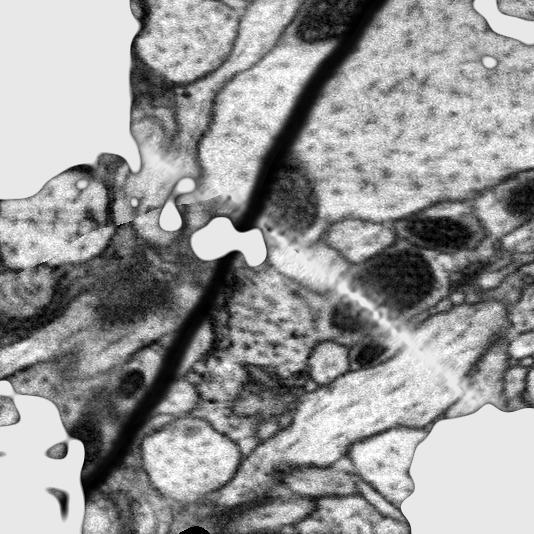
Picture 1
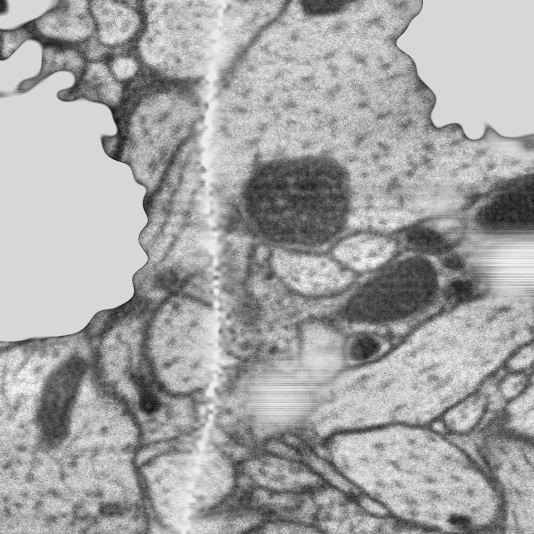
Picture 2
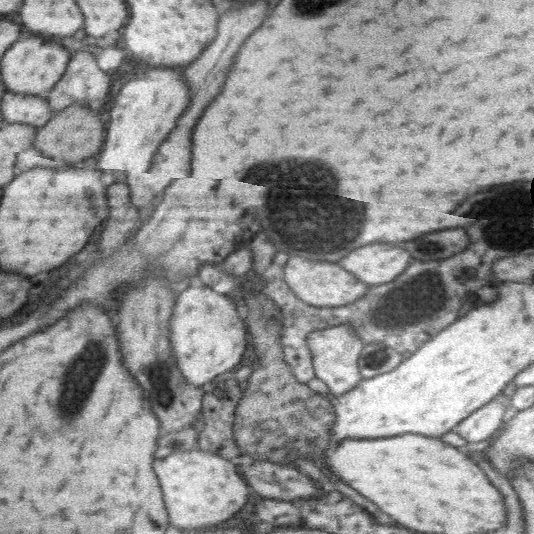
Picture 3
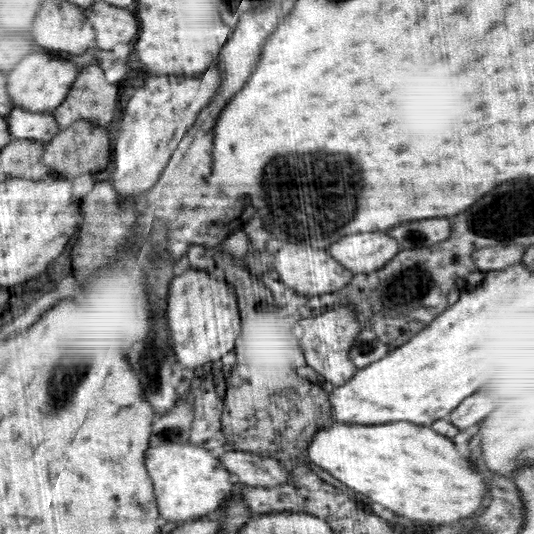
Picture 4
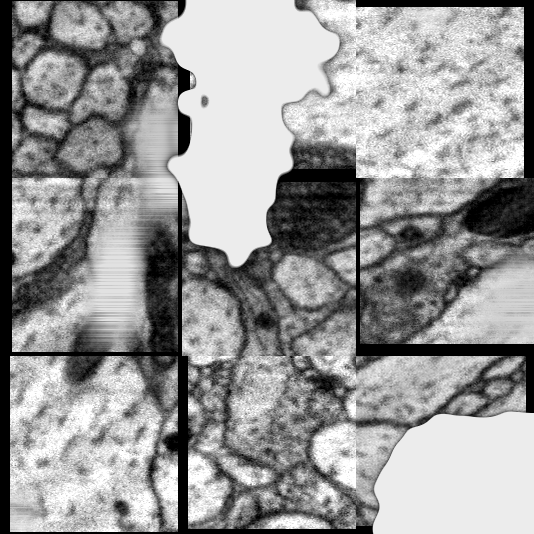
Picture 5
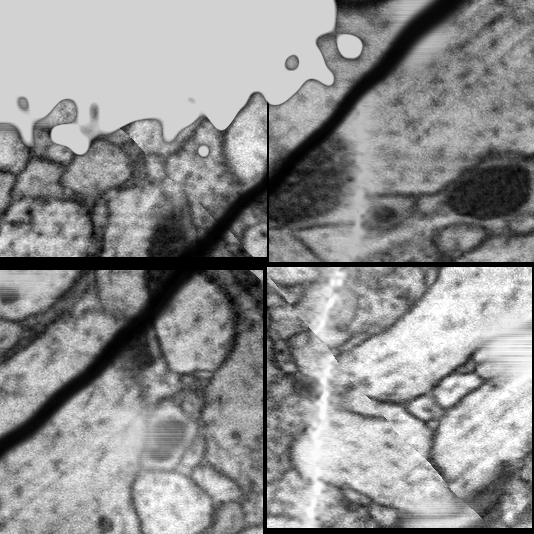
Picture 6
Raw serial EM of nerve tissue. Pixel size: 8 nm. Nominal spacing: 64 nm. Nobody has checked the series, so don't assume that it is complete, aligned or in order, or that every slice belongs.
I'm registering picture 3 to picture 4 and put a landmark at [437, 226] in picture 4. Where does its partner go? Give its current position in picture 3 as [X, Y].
[447, 238]

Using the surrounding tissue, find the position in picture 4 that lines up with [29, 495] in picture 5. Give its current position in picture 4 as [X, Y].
[15, 507]

